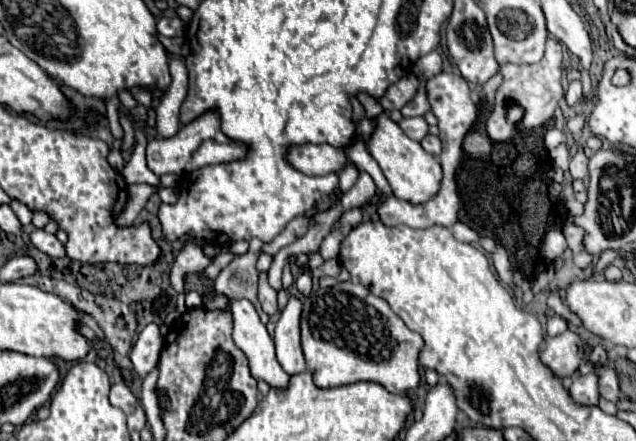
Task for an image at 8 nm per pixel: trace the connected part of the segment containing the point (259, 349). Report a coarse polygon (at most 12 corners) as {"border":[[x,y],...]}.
{"border":[[228,299],[234,343],[270,387],[290,375],[248,299]]}

